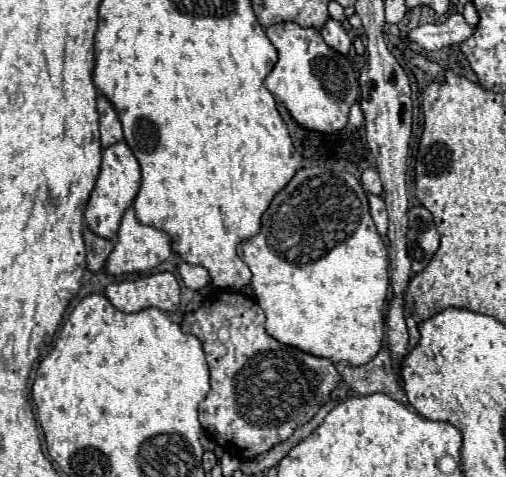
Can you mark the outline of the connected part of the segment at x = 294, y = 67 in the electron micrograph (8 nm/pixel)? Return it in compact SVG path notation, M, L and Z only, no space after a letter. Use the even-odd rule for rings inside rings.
M293 22L269 26L267 36L277 48L279 60L265 78L265 88L285 104L301 126L335 138L347 124L349 106L359 98L359 84L351 60L329 48L317 30L301 28Z

